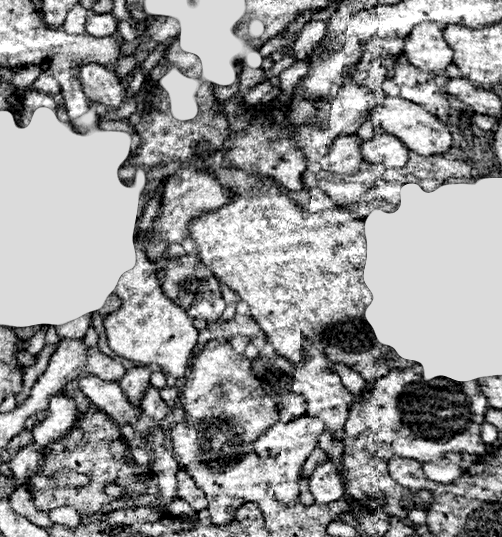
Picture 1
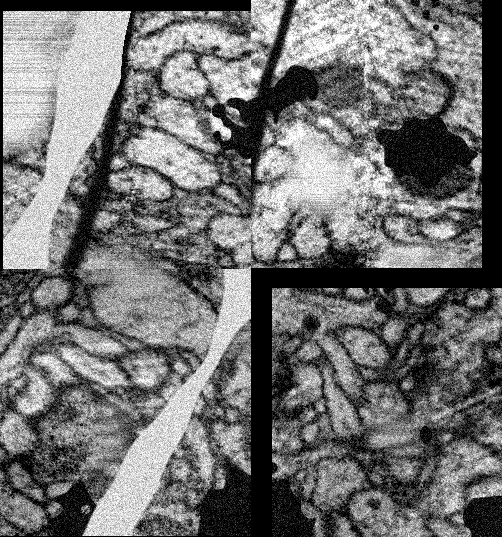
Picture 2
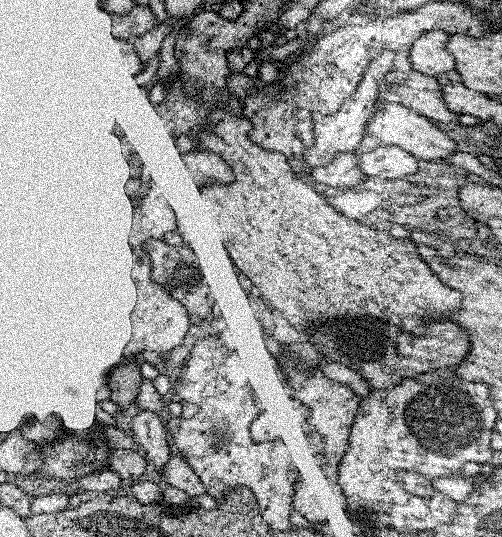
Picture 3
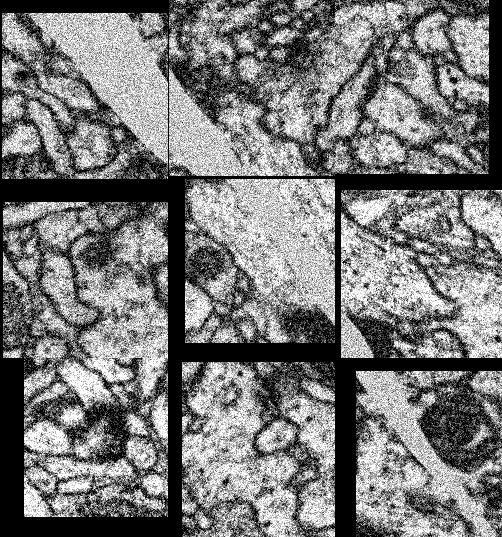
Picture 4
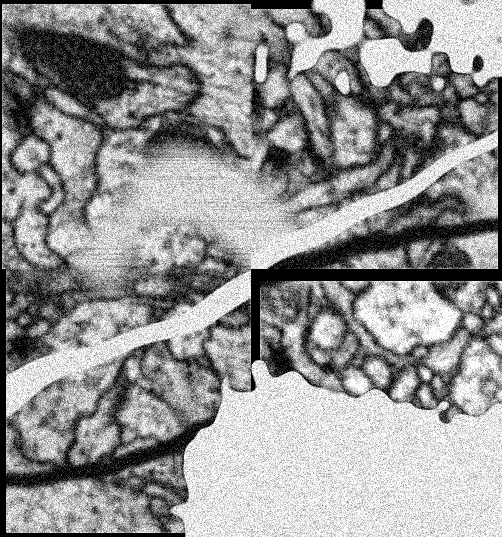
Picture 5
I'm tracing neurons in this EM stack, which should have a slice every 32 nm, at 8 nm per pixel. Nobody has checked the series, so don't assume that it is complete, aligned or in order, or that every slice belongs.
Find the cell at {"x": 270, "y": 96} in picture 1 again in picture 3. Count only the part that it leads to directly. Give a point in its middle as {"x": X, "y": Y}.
{"x": 270, "y": 72}

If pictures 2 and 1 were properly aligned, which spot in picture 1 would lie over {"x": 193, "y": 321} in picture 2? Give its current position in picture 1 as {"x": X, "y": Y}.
{"x": 172, "y": 335}

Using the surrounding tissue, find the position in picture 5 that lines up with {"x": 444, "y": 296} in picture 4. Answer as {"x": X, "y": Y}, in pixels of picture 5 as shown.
{"x": 183, "y": 28}

